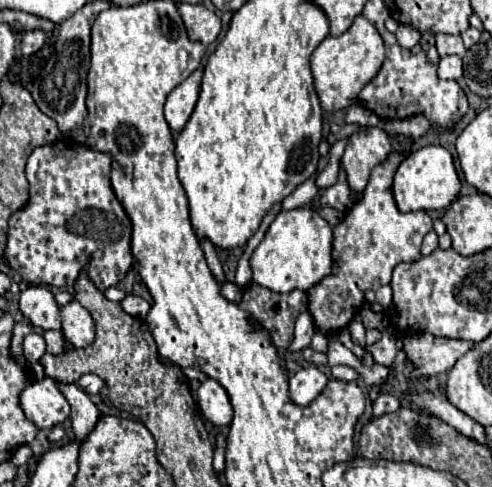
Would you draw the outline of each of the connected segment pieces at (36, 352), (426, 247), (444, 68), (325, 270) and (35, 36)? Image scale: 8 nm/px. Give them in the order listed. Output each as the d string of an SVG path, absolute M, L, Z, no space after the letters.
M33 332L23 338L23 356L29 362L37 362L45 354L45 340L39 332Z
M431 230L431 232L427 232L425 238L423 238L421 254L423 254L423 256L429 256L435 248L437 248L437 234L435 234L435 230Z
M445 56L439 60L439 78L445 80L461 80L463 76L463 60L455 56Z
M313 208L279 212L249 258L253 282L277 294L291 290L307 292L331 272L331 234L329 224Z
M29 30L21 42L21 54L31 56L31 54L39 52L43 46L45 46L45 32L43 30Z

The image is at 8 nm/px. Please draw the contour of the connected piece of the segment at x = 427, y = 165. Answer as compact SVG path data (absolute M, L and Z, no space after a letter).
M425 146L425 148L413 150L401 162L393 180L393 194L401 212L443 210L451 206L451 202L459 196L459 192L461 192L461 180L455 170L453 156L443 146Z

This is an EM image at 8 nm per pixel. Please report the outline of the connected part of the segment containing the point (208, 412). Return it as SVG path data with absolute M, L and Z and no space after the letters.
M203 380L197 388L197 404L201 414L215 426L227 426L233 418L233 408L225 388L217 380Z

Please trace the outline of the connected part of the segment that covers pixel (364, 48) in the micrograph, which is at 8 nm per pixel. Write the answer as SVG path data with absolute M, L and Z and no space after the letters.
M357 16L353 20L353 26L341 36L327 36L311 54L315 90L323 110L345 110L347 106L355 104L357 94L371 78L375 78L383 60L385 60L383 38L379 36L377 28L371 26L371 22L367 22L363 16Z

